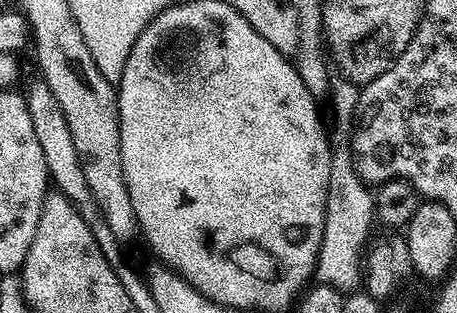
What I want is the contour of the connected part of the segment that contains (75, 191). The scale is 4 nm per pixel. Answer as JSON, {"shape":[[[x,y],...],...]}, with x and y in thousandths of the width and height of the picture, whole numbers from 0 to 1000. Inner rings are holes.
{"shape":[[[77,249],[63,281],[57,281],[55,304],[68,396],[74,399],[77,435],[83,438],[85,466],[94,479],[94,505],[103,521],[107,569],[118,604],[140,626],[197,728],[208,773],[217,780],[217,799],[225,805],[228,827],[236,834],[252,882],[274,875],[274,863],[280,863],[289,847],[276,824],[269,824],[263,764],[243,741],[243,728],[234,725],[230,693],[223,690],[221,668],[199,620],[190,569],[182,559],[177,505],[164,476],[164,454],[155,438],[155,415],[147,399],[129,319],[120,313],[112,281],[103,278],[101,262],[88,249]]]}

